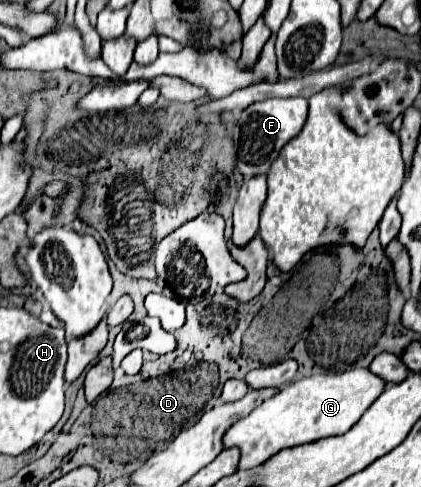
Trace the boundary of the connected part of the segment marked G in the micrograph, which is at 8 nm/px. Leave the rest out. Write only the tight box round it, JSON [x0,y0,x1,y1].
[224,367,386,469]

